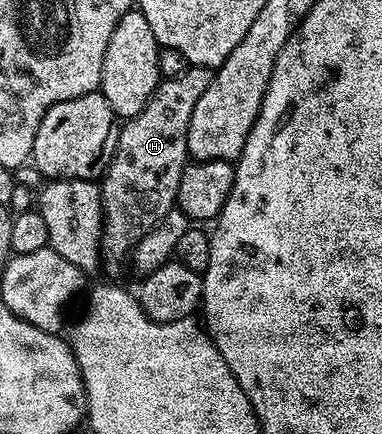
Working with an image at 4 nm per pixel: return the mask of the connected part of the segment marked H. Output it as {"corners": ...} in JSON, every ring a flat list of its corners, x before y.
{"corners":[[189,66,177,78,160,79,159,85,153,90,149,102,145,102,137,115,122,121,115,157,111,165,101,177,101,191,103,194,103,247,101,249,105,268,115,272,119,263,126,261,141,238,165,218,176,207,177,186,181,186,181,174,189,163,187,151,187,135,189,134,189,118,193,118,193,106,201,99,201,94,209,90,209,82,213,75,212,69]]}

